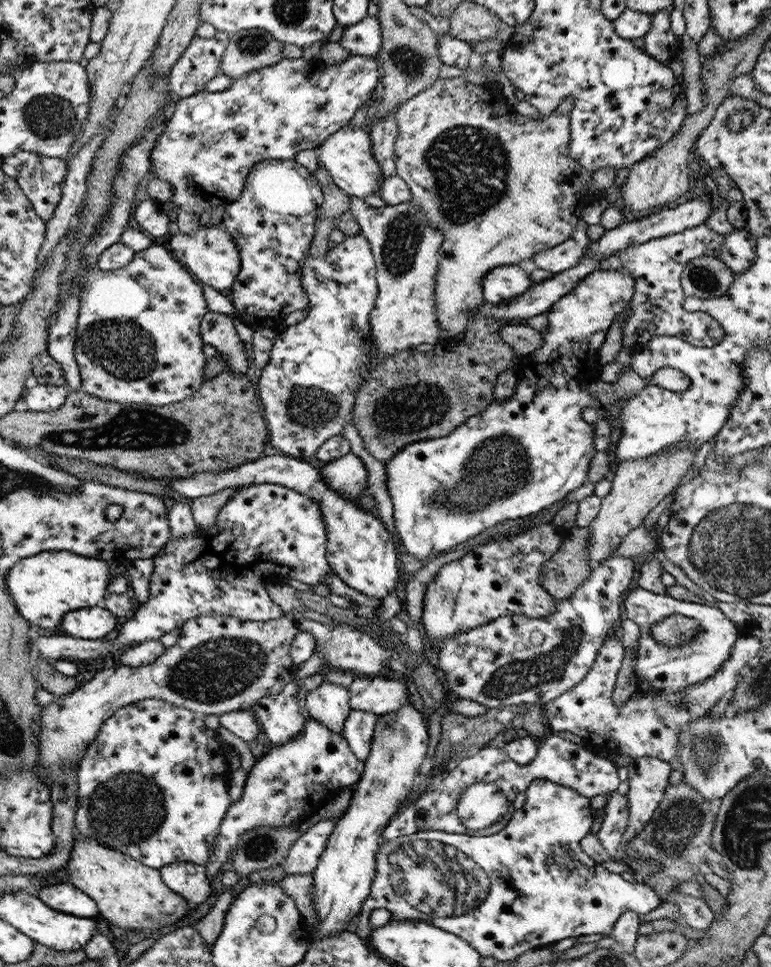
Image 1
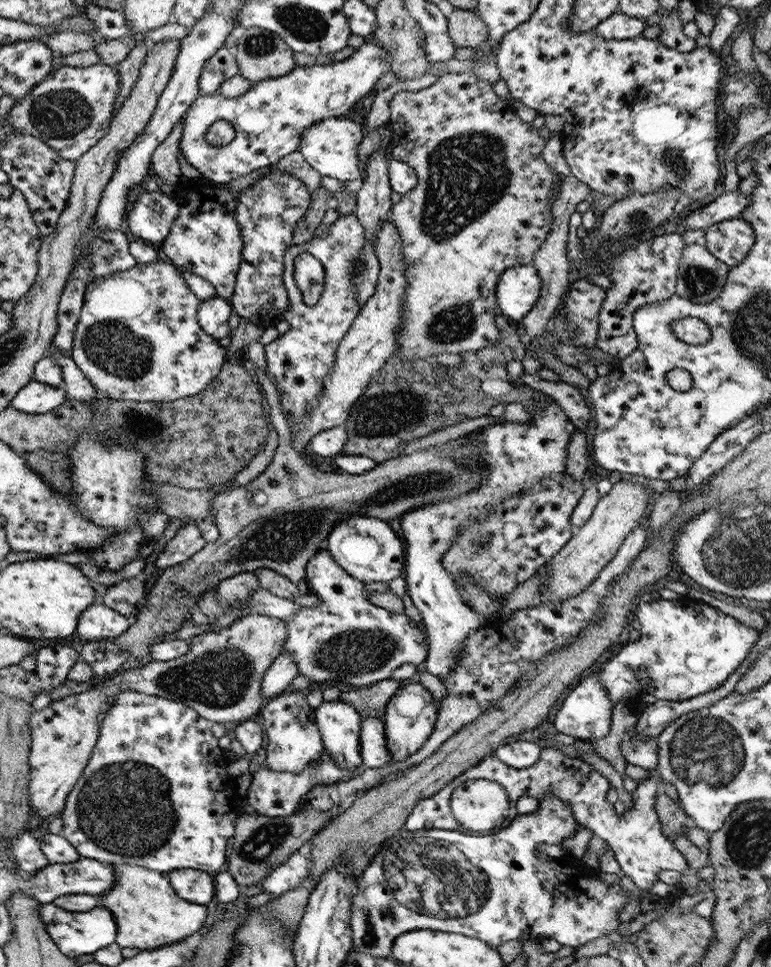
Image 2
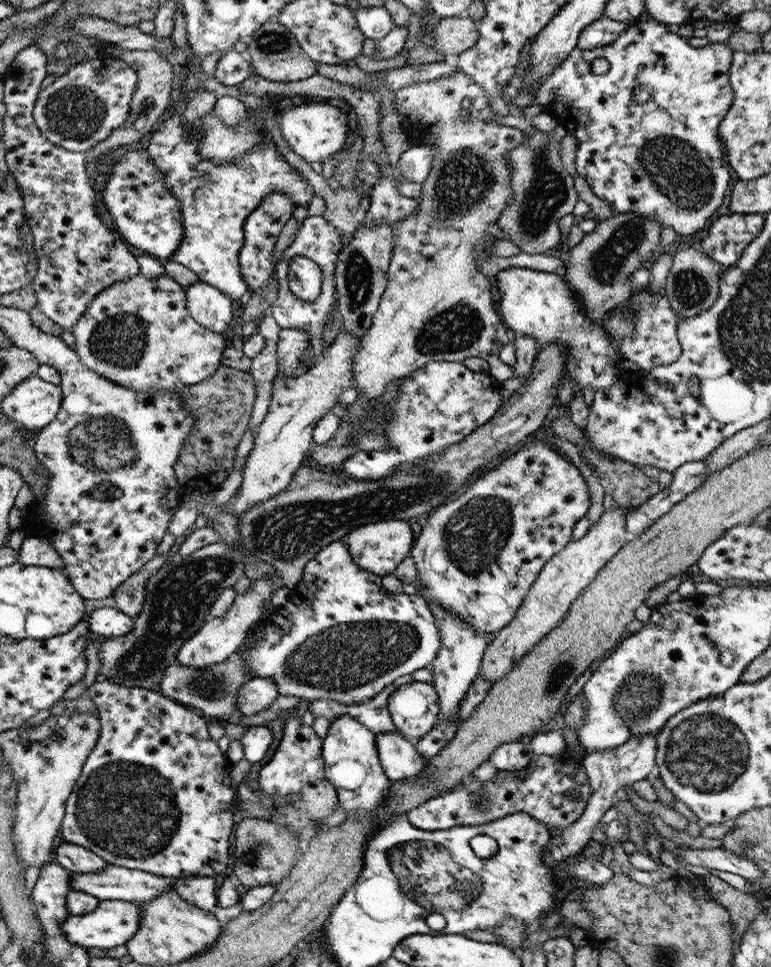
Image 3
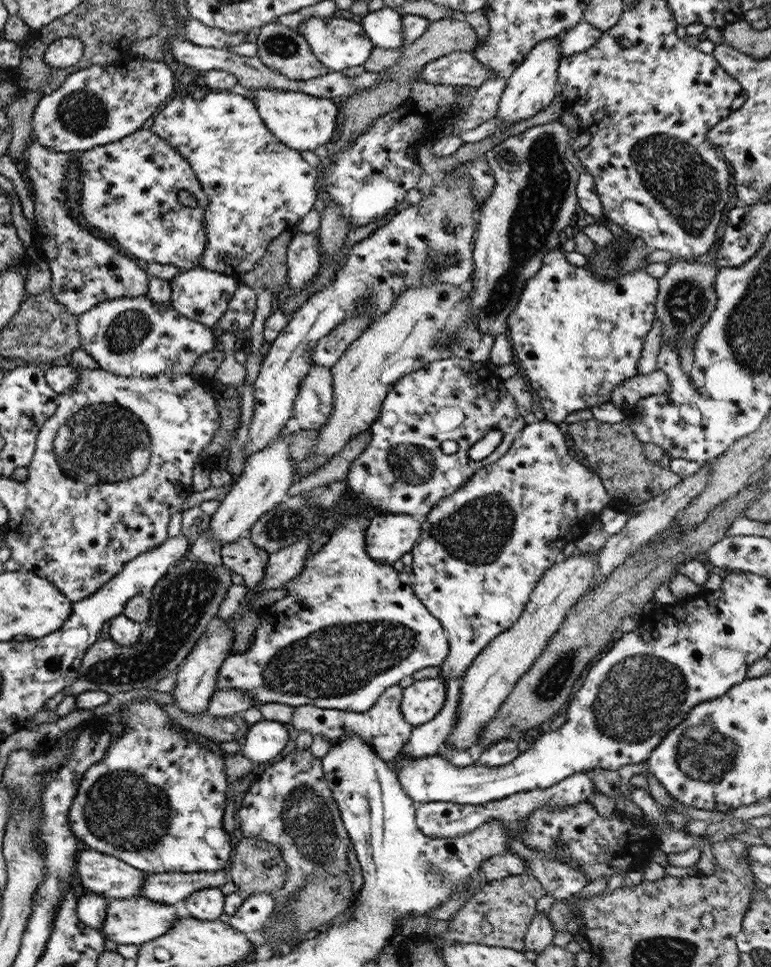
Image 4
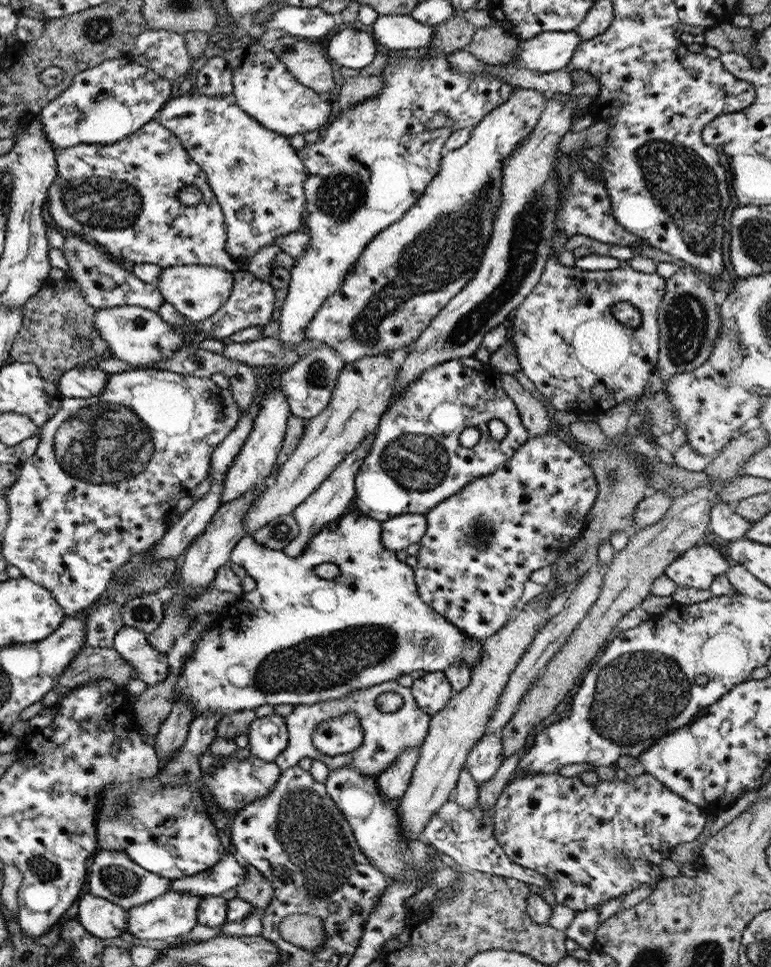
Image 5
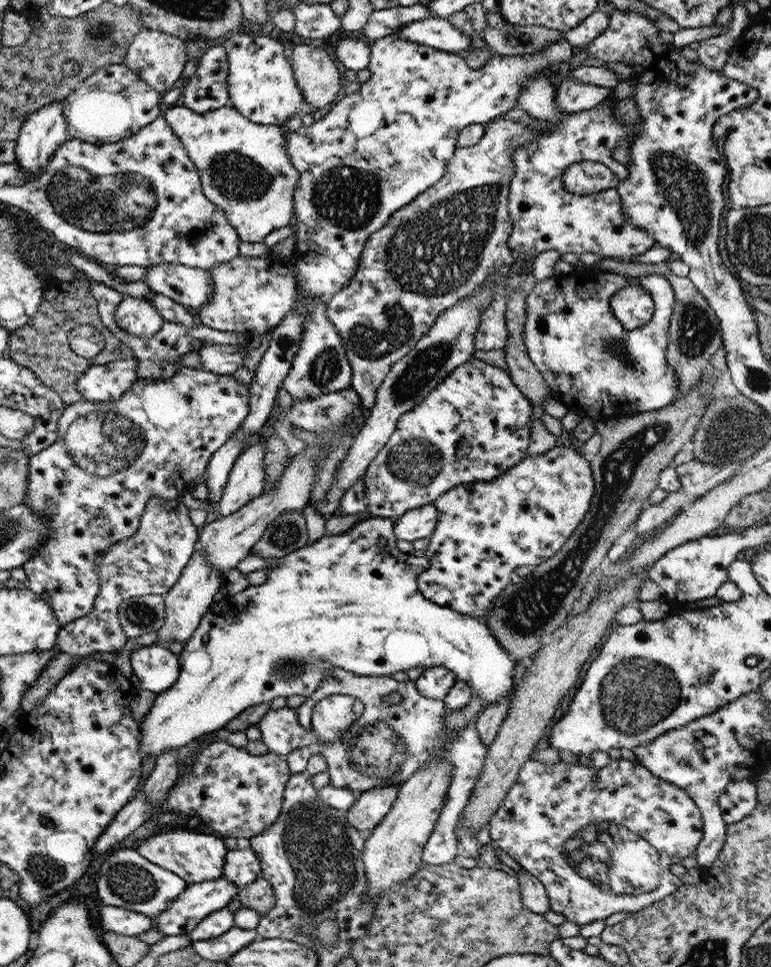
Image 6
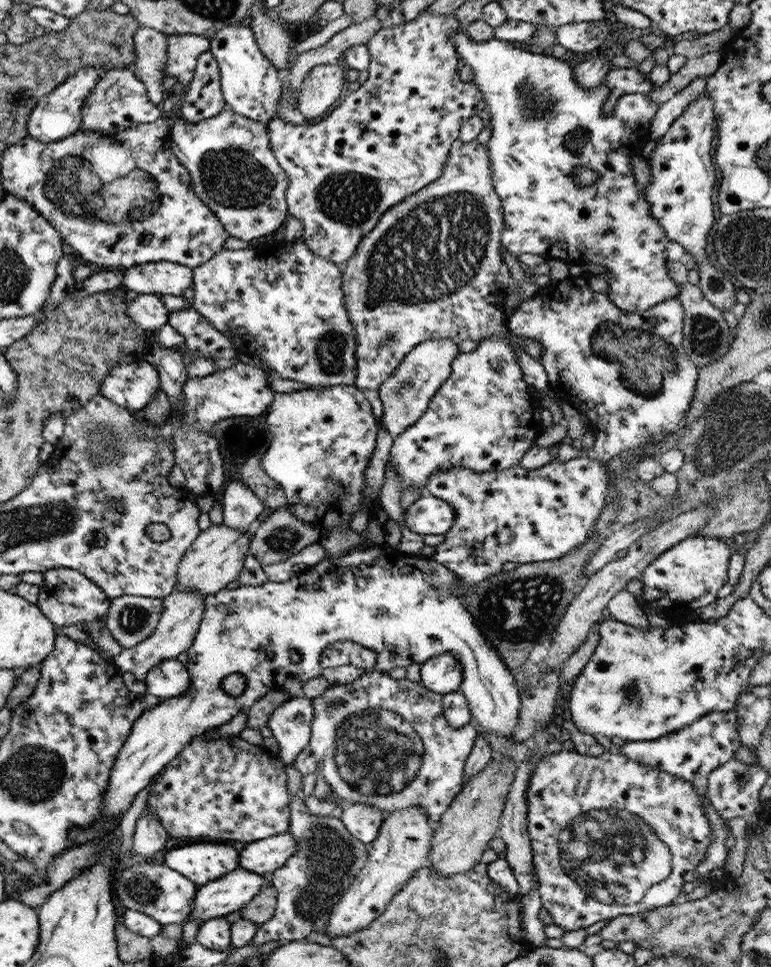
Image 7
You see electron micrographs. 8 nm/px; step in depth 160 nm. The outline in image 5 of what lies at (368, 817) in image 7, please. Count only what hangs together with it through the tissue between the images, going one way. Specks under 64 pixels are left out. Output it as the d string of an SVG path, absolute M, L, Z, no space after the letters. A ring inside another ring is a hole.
M405 747L395 760L376 778L379 792L389 800L400 799L406 791L412 770L419 756L419 747Z

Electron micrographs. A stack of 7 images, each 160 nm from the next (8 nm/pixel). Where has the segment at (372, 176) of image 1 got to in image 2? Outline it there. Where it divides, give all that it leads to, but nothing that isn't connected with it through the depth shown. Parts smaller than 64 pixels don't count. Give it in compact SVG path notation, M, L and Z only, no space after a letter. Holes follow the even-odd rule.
M346 116L324 118L303 131L297 151L318 174L333 177L343 183L362 178L362 170L359 168L357 158L357 149L361 141L360 121L356 122Z

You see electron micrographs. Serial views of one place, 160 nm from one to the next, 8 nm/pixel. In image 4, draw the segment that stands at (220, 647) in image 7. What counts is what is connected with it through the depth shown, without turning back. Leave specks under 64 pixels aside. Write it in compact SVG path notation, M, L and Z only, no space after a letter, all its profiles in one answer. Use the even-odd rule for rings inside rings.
M349 516L342 518L342 522L334 529L328 540L321 545L316 553L306 557L304 567L299 575L293 577L289 583L284 584L287 593L285 597L271 603L267 608L269 619L261 620L255 629L249 646L242 652L230 653L223 659L216 674L217 689L241 689L244 693L251 693L256 700L256 706L268 702L287 704L287 706L315 706L321 709L345 710L350 712L364 712L371 709L373 703L381 696L381 693L405 676L411 676L413 672L427 668L427 666L440 666L448 655L448 640L445 631L439 621L422 605L412 589L411 576L404 572L393 570L392 565L377 563L371 560L364 549L363 533L369 519L361 516ZM248 535L220 547L224 569L239 574L243 578L245 587L254 587L263 580L268 556L267 552L250 541Z

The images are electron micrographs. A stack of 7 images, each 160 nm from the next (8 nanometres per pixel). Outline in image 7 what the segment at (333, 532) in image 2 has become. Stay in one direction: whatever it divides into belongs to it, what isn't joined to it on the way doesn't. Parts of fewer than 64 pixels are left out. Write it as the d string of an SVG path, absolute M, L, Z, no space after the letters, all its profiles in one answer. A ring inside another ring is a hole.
M423 494L404 510L403 522L415 534L444 534L454 524L454 513L447 503Z

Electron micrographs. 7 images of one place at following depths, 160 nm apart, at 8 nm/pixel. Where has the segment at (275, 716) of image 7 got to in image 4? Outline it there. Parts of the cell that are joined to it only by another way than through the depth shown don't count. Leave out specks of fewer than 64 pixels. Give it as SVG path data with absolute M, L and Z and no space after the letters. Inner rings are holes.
M261 719L246 730L240 754L252 760L253 764L260 764L275 758L283 750L287 740L285 724Z

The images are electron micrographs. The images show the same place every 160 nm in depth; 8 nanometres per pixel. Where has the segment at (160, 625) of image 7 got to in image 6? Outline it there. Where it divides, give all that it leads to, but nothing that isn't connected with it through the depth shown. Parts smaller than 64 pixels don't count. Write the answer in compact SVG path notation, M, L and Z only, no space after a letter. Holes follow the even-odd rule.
M194 549L175 584L163 594L165 616L163 624L157 630L158 640L154 644L167 647L169 641L185 642L197 628L200 618L212 603L213 594L220 588L221 578L209 566L207 558L203 557L204 552L201 549Z

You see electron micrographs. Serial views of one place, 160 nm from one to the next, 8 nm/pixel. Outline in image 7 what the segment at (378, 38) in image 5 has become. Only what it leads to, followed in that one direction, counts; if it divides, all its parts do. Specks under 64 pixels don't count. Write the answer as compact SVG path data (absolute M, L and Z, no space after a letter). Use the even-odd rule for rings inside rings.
M462 28L461 32L450 35L450 44L454 47L455 52L465 60L474 72L473 84L477 86L477 92L481 94L484 103L486 104L487 112L491 115L491 121L488 123L491 128L491 135L486 142L486 151L488 161L490 162L492 189L497 193L502 208L502 222L503 229L501 230L500 246L507 250L511 256L518 256L521 253L536 254L546 259L564 260L569 266L571 264L580 264L583 267L586 264L600 264L606 268L605 273L600 276L603 277L608 286L605 288L607 298L616 306L619 310L627 312L643 312L648 308L651 308L654 304L665 300L666 298L673 297L676 299L678 295L678 288L674 280L668 277L667 269L665 268L665 261L667 260L664 253L666 243L666 235L663 228L659 226L659 223L650 215L649 203L642 197L635 186L635 178L631 171L631 164L629 158L633 154L638 155L641 152L641 144L645 144L651 138L648 136L648 128L655 111L657 110L657 102L653 100L653 103L649 99L645 99L645 96L635 93L626 93L617 97L615 105L613 106L613 113L603 117L601 115L601 106L609 96L609 90L605 87L605 83L601 82L601 85L593 87L593 89L583 89L579 87L579 83L575 83L572 77L573 62L564 57L557 59L553 56L533 53L532 51L521 49L516 44L497 39L489 39L483 42L472 41ZM578 166L586 166L598 172L599 179L591 185L583 188L579 188L573 184L571 174L573 169Z

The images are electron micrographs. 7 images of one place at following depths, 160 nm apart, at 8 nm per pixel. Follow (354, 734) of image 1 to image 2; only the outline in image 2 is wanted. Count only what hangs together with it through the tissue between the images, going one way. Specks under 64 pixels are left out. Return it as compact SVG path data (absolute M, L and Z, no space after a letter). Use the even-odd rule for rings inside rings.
M362 719L359 729L359 750L364 768L377 769L387 765L390 756L386 747L383 723L380 719Z

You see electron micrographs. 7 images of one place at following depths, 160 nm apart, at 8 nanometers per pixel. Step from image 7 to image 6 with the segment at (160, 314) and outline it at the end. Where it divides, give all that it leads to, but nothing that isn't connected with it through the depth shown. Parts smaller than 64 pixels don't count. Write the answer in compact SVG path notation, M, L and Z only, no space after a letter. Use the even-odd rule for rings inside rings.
M125 296L116 304L113 318L117 328L126 334L149 340L162 325L162 318L150 302L135 296Z

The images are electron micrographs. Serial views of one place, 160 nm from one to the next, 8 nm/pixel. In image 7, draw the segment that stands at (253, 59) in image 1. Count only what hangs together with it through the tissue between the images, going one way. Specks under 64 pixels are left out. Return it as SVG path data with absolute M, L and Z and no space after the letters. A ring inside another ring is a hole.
M335 62L312 66L299 86L296 108L307 120L321 116L341 94L344 80Z

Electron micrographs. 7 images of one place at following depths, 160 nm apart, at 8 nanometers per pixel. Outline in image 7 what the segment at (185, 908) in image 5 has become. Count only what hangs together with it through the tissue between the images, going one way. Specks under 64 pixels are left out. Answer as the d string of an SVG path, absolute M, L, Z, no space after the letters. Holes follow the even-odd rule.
M238 866L235 870L217 878L217 880L197 886L189 921L207 921L223 917L233 911L239 911L247 905L251 898L260 893L261 889L269 886L268 877L269 874L267 873L257 874L250 870L243 870Z

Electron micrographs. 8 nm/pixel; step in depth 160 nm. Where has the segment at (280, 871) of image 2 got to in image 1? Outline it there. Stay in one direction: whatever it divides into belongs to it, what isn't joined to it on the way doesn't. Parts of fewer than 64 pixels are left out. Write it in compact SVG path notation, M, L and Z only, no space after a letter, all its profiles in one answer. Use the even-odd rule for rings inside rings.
M323 819L306 828L288 848L282 867L285 875L313 872L319 855L323 852L328 836L334 827L333 819Z

